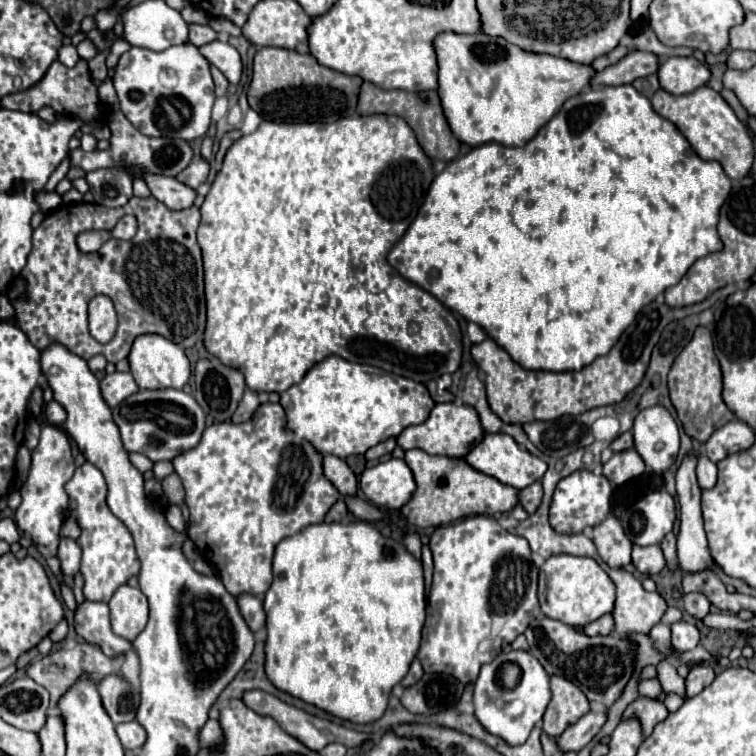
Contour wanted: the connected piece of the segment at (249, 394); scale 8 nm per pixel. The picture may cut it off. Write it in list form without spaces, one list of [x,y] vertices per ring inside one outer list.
[[[246,388],[244,398],[242,398],[242,402],[238,404],[238,408],[236,408],[234,416],[232,416],[232,422],[246,422],[246,420],[254,414],[254,410],[256,410],[258,406],[260,406],[260,402],[258,402],[258,394],[256,394],[254,390]]]

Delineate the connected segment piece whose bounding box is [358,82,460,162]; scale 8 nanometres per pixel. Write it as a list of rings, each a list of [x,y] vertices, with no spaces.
[[[364,82],[360,88],[358,98],[358,114],[396,114],[408,122],[408,126],[414,130],[420,146],[432,160],[444,160],[450,162],[458,156],[460,142],[454,138],[440,104],[438,92],[404,92],[404,90],[382,90],[370,82]]]

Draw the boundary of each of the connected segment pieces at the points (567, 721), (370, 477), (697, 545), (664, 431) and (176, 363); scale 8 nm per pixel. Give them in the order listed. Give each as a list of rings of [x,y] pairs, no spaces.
[[[552,676],[552,700],[544,714],[544,732],[558,738],[568,726],[576,724],[588,710],[588,698],[584,692],[562,676]]]
[[[390,458],[378,466],[366,468],[360,478],[362,494],[380,508],[400,510],[414,496],[414,476],[404,460]]]
[[[688,454],[686,460],[680,464],[678,474],[676,474],[676,492],[678,492],[678,502],[680,502],[680,532],[678,532],[678,564],[680,570],[684,572],[698,572],[704,568],[710,568],[714,564],[710,550],[708,550],[708,542],[706,542],[706,534],[704,534],[704,526],[702,526],[702,512],[700,512],[700,486],[696,482],[696,456]]]
[[[650,406],[640,410],[634,420],[634,448],[646,462],[648,470],[668,470],[680,450],[680,430],[676,420],[664,406]]]
[[[144,334],[134,340],[132,352],[128,356],[130,360],[130,372],[136,380],[136,384],[144,390],[158,390],[158,388],[184,388],[184,384],[190,380],[190,362],[180,346],[166,340],[158,334]]]

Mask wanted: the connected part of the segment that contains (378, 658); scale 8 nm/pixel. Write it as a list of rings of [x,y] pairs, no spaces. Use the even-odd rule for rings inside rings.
[[[350,522],[350,524],[310,524],[306,526],[300,534],[284,538],[276,546],[274,554],[274,580],[270,584],[270,590],[266,592],[263,600],[263,607],[266,610],[266,628],[268,628],[268,638],[266,638],[266,676],[270,682],[278,688],[284,690],[308,704],[314,704],[342,720],[350,720],[354,724],[368,724],[378,720],[390,698],[390,690],[406,676],[408,666],[412,658],[416,656],[420,648],[420,632],[426,620],[426,600],[424,600],[424,576],[422,576],[422,562],[418,562],[408,550],[398,544],[392,538],[384,538],[372,524],[368,522]]]

